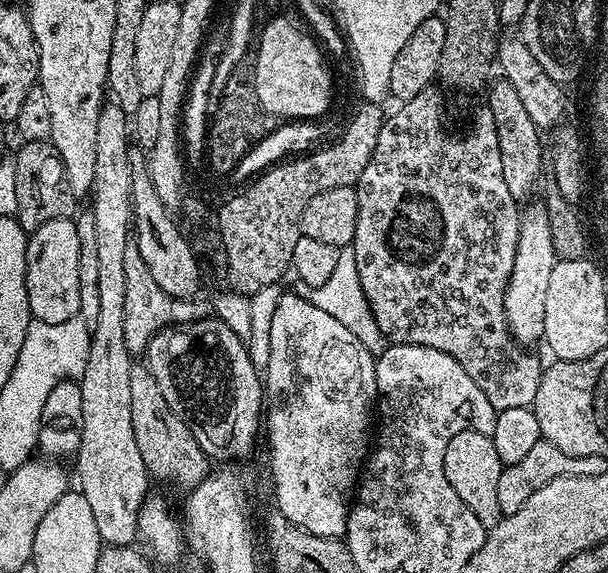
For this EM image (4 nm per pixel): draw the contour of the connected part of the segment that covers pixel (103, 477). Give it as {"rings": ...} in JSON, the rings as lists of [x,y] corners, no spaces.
{"rings":[[[117,106],[103,107],[96,122],[96,178],[88,197],[98,243],[100,315],[90,334],[88,362],[80,378],[84,426],[76,457],[76,484],[82,496],[88,498],[88,506],[92,506],[103,545],[112,544],[115,549],[133,545],[139,539],[138,516],[152,483],[136,446],[136,434],[132,434],[130,375],[134,364],[124,342],[124,254],[132,247],[132,178],[136,171],[130,165],[131,151],[127,112]]]}

